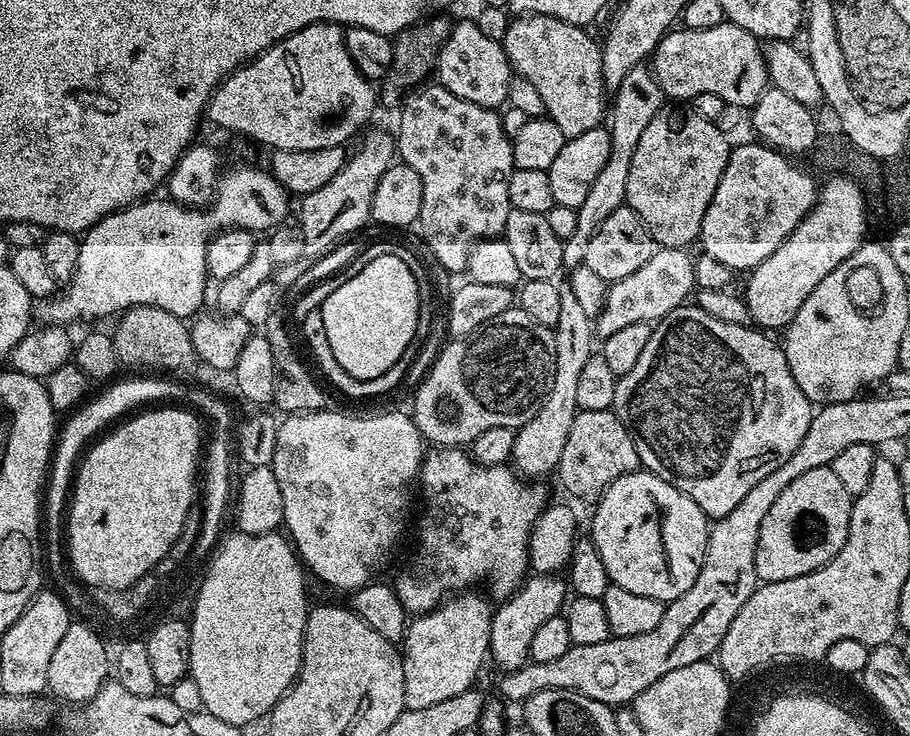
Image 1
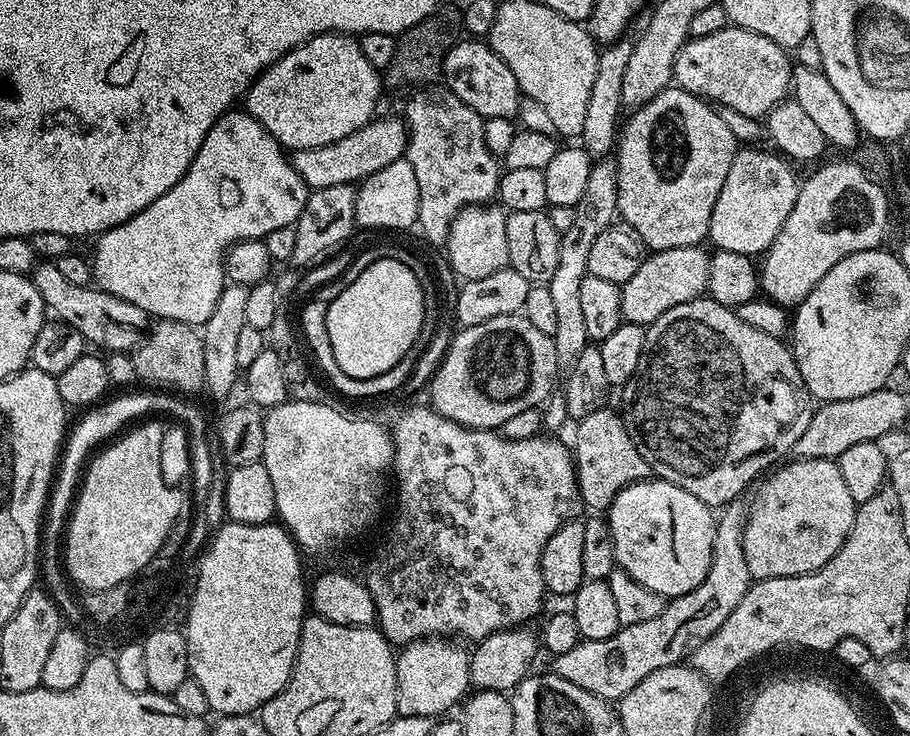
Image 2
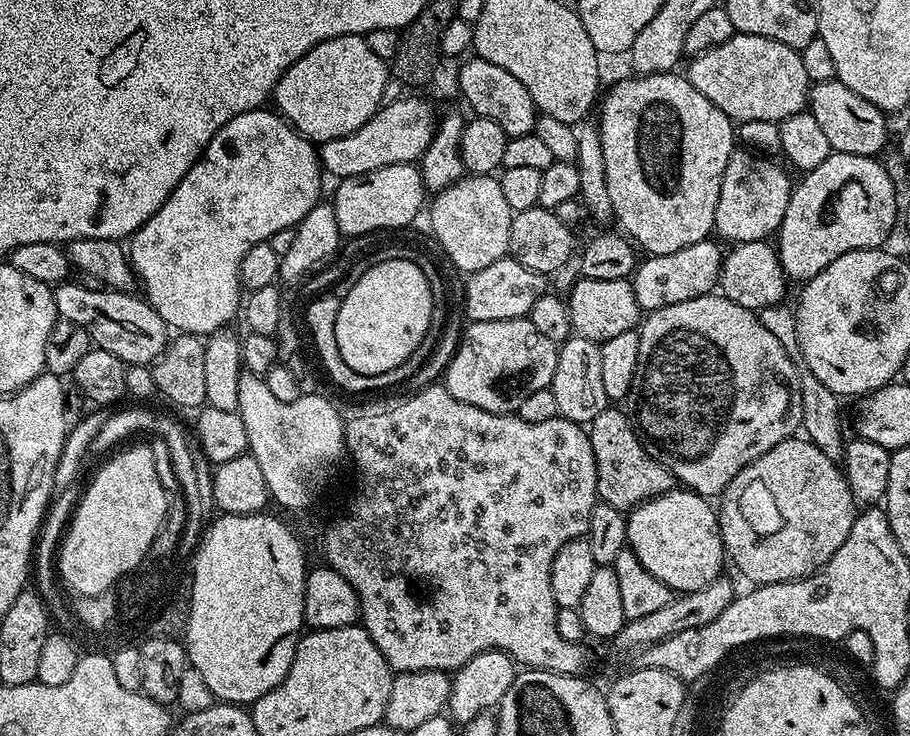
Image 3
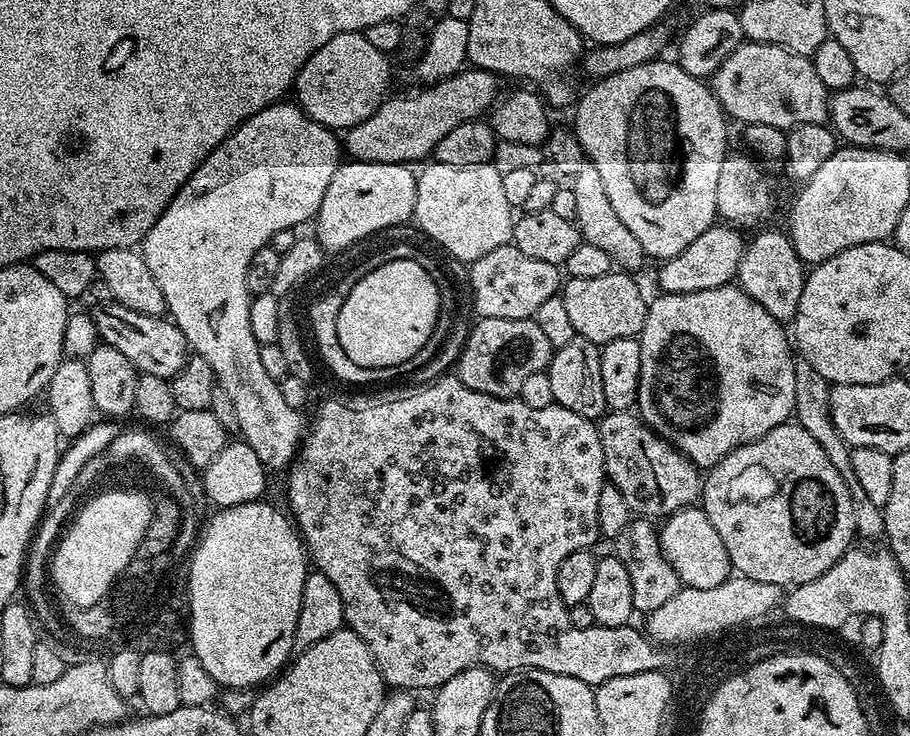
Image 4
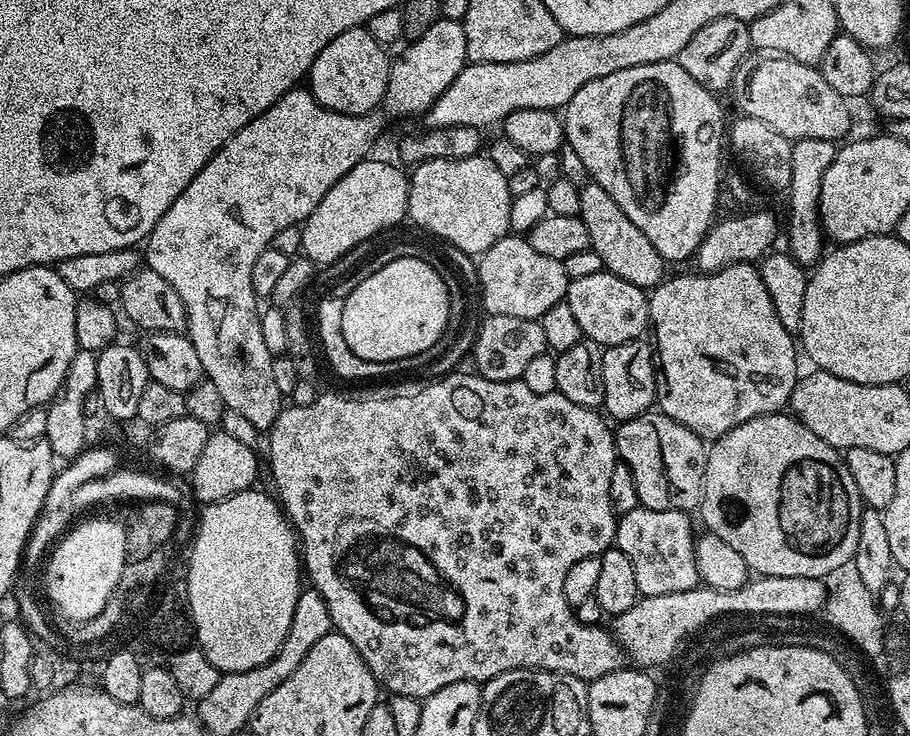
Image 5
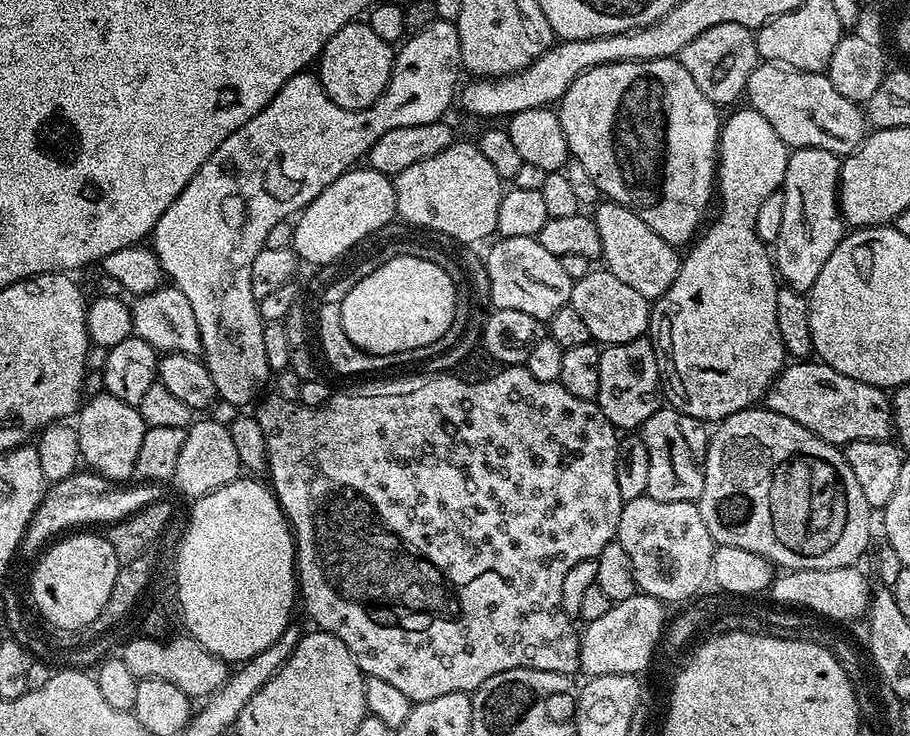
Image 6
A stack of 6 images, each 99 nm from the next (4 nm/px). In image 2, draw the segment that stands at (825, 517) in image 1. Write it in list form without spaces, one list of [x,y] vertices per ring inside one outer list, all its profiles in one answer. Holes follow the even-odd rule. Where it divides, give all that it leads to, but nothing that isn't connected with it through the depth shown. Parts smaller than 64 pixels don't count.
[[[789,459],[760,486],[760,493],[750,500],[742,538],[746,566],[750,566],[753,581],[805,576],[826,566],[846,542],[858,507],[854,498],[850,498],[850,490],[842,479],[842,470],[838,470],[836,460]]]

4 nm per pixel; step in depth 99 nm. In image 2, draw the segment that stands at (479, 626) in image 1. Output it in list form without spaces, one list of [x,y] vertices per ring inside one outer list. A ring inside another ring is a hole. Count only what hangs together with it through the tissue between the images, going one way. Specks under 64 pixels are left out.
[[[425,638],[403,645],[396,657],[396,715],[440,718],[451,713],[448,711],[469,691],[469,659],[469,653],[448,638]]]

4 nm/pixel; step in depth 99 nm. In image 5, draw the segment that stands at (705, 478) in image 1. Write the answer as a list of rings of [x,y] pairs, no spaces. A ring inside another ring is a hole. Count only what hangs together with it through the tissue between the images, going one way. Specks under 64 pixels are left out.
[[[755,263],[731,264],[717,272],[695,275],[669,275],[651,289],[648,323],[654,341],[656,404],[659,411],[674,418],[674,422],[682,422],[682,426],[692,428],[694,434],[704,441],[711,442],[750,418],[781,411],[791,401],[798,379],[798,344],[793,333],[782,326],[767,293],[761,269]]]

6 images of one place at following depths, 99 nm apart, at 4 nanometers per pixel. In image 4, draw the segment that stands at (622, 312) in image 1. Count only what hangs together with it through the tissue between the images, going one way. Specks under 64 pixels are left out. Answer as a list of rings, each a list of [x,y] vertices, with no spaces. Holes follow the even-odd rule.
[[[713,226],[698,234],[682,254],[674,254],[674,258],[663,261],[660,268],[661,293],[690,294],[698,290],[714,290],[723,284],[733,283],[737,279],[739,263],[746,245],[745,237],[742,238],[732,226]]]

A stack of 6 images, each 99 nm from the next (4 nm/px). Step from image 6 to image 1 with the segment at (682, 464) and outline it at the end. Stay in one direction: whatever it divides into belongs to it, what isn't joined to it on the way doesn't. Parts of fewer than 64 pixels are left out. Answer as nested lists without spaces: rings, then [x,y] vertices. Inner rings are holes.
[[[612,408],[586,410],[577,411],[574,423],[570,425],[570,435],[566,438],[566,446],[562,446],[562,458],[554,470],[554,476],[560,479],[561,486],[573,496],[573,501],[595,502],[618,478],[640,467],[638,446],[634,446],[630,430],[626,430],[615,411]]]

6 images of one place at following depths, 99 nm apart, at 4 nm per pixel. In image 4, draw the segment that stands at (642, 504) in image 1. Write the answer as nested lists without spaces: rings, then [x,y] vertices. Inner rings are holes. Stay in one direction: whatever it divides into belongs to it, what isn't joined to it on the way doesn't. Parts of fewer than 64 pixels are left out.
[[[703,507],[683,508],[681,512],[667,517],[659,525],[658,531],[662,550],[670,566],[674,566],[683,587],[710,590],[722,586],[722,582],[726,582],[729,576],[733,575],[734,569],[726,554],[726,546],[722,546],[718,530],[710,526],[710,518],[704,513]]]

